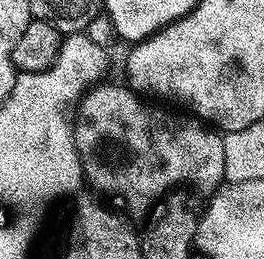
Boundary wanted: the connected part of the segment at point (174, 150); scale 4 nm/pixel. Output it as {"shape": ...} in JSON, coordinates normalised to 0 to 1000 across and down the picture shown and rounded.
{"shape":[[[394,324],[348,328],[299,378],[303,440],[292,444],[288,467],[280,452],[273,483],[273,533],[284,537],[288,579],[303,591],[318,695],[337,718],[348,710],[364,722],[367,749],[398,745],[379,753],[398,764],[428,761],[443,776],[436,788],[500,842],[568,819],[576,788],[602,761],[629,757],[648,730],[667,730],[678,714],[716,714],[720,726],[746,730],[777,753],[799,753],[837,726],[856,598],[848,533],[814,494],[792,490],[754,452],[716,444],[708,432],[652,440],[621,421],[587,421],[583,409],[530,390],[545,386],[534,363],[489,344],[481,324]]]}

